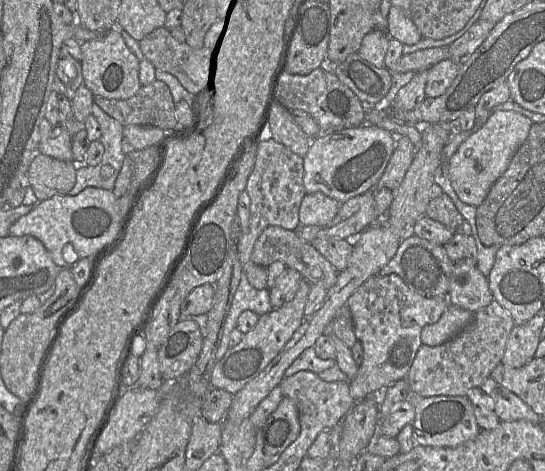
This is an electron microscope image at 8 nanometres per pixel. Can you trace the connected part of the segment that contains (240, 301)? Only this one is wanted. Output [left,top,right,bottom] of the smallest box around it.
[216,272,273,362]

